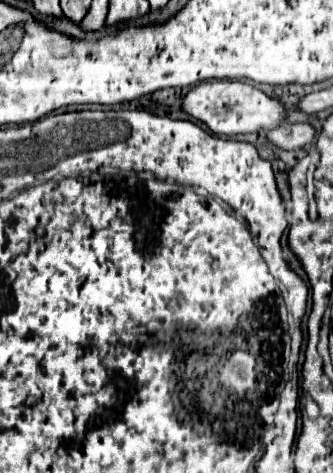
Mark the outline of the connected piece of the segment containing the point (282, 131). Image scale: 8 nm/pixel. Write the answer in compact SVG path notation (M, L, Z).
M310 123L280 125L272 131L268 131L268 139L286 151L302 149L306 143L310 143L314 139L314 135L316 135L316 129Z

